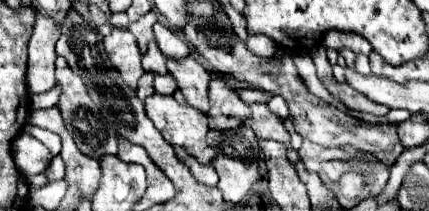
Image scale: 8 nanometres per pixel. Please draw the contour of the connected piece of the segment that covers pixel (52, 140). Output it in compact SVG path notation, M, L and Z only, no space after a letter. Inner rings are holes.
M29 123L23 127L23 131L29 133L29 135L33 135L35 139L39 139L53 155L59 153L59 149L61 149L61 139L59 139L55 133L45 131L45 129L39 129L39 127L33 127L33 125L29 125Z

